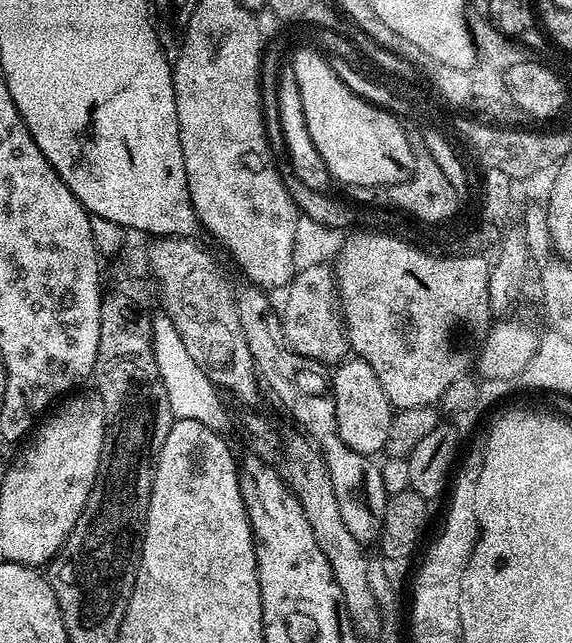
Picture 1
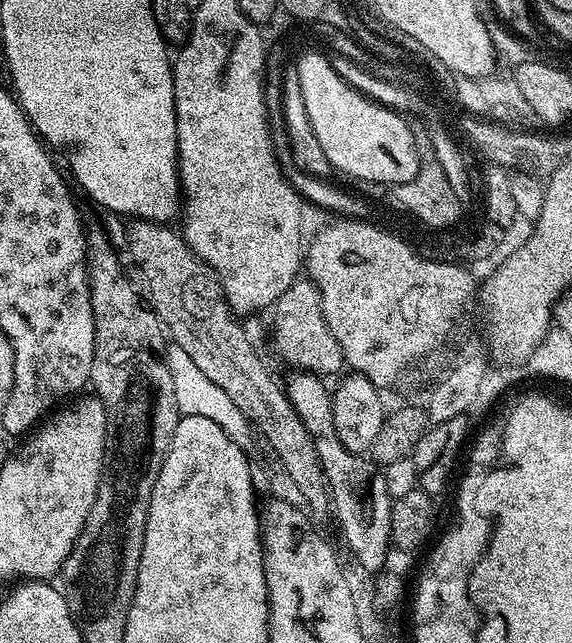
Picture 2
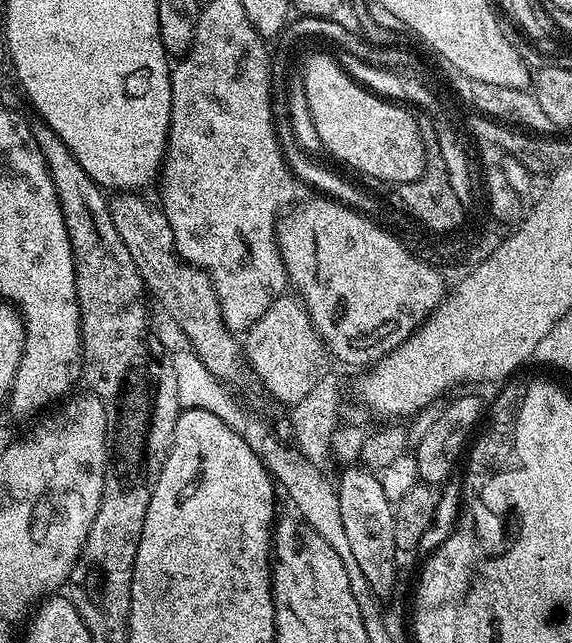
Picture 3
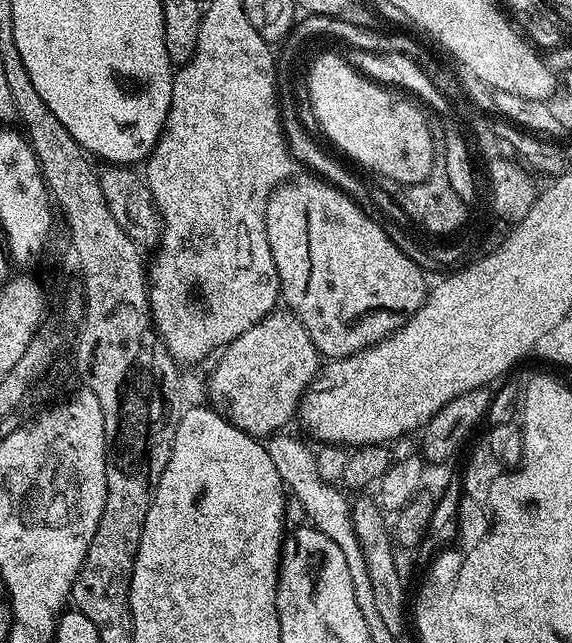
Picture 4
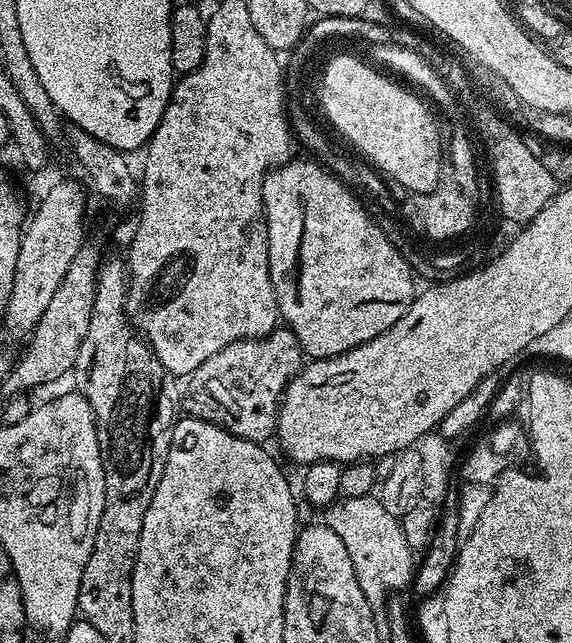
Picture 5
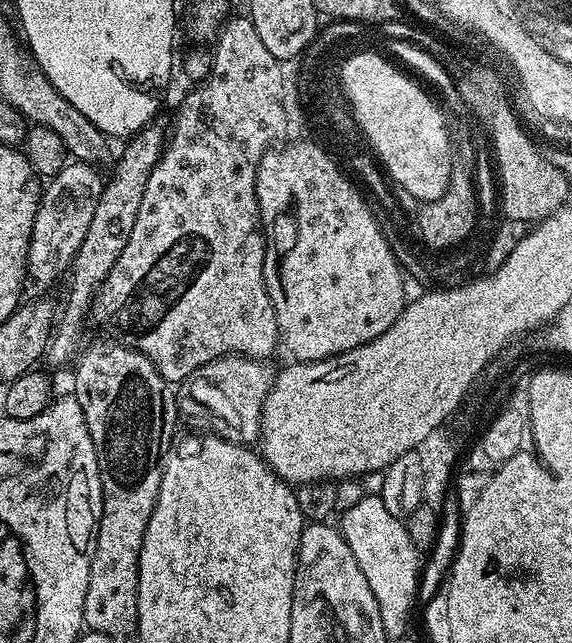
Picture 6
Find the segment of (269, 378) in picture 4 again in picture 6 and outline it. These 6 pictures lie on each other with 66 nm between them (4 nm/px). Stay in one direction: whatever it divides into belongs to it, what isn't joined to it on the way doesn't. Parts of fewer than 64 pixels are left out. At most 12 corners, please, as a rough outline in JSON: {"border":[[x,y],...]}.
{"border":[[233,354],[179,385],[178,412],[201,433],[255,445],[274,379]]}

